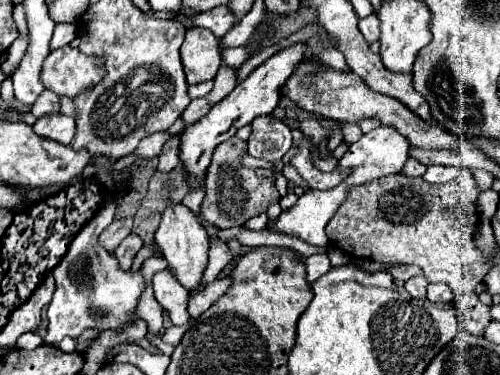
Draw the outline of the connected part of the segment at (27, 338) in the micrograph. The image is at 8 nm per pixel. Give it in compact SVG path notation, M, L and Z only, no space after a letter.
M26 332L26 334L22 334L20 338L18 338L18 342L16 342L16 346L18 348L24 348L24 350L34 350L34 348L38 348L42 344L42 338L36 334L36 332Z

